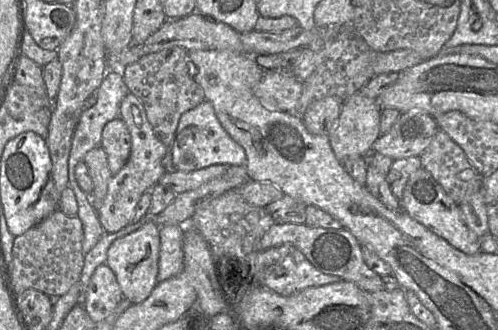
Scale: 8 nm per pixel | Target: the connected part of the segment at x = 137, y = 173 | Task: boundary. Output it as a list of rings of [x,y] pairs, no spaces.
[[[129,92],[121,102],[120,117],[125,122],[131,136],[131,151],[124,167],[115,175],[112,175],[106,196],[96,212],[105,233],[115,233],[132,223],[135,214],[135,208],[141,196],[152,189],[157,184],[159,178],[169,170],[164,166],[164,157],[170,147],[165,146],[156,136],[150,122],[147,119],[146,112],[141,101],[131,92]]]

